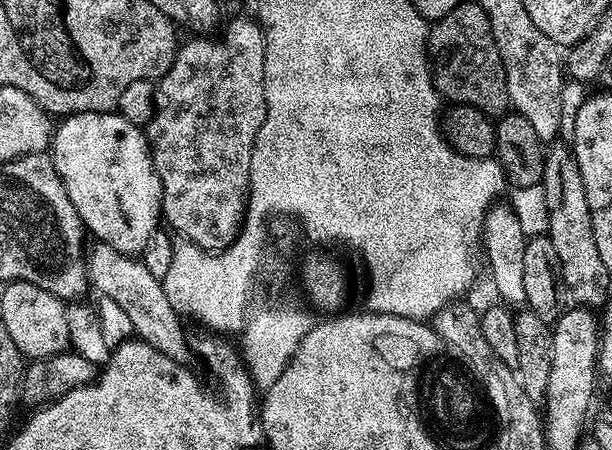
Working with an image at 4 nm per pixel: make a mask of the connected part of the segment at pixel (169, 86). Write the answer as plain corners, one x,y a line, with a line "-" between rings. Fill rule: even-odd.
240,16
237,20
232,20
228,25
223,25
224,33
217,40
208,40
212,38
192,38
196,40
188,40
179,45
176,50
176,57
170,66
170,70
165,76
160,77
156,84
156,112
152,115
152,121
146,125
146,135
148,138
148,148
152,151
152,161
154,162
154,170
158,174
158,178
162,182
162,216
166,221
167,227
173,233
181,232
183,239
189,244
197,244
200,248
205,248
208,252
221,252
223,248
228,248
236,240
236,235
240,233
240,228
244,225
244,209
248,206
248,183
252,177
252,151
254,150
254,142
257,140
258,130
262,130
262,122
266,118
266,94
264,93
264,29
260,27
255,19
247,20
246,17

